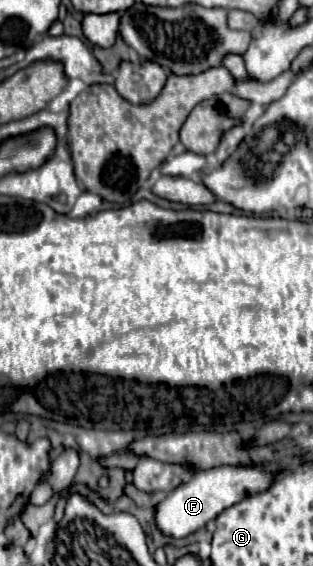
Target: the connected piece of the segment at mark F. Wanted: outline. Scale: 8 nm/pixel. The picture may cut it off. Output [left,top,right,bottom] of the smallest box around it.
[156,464,272,538]

